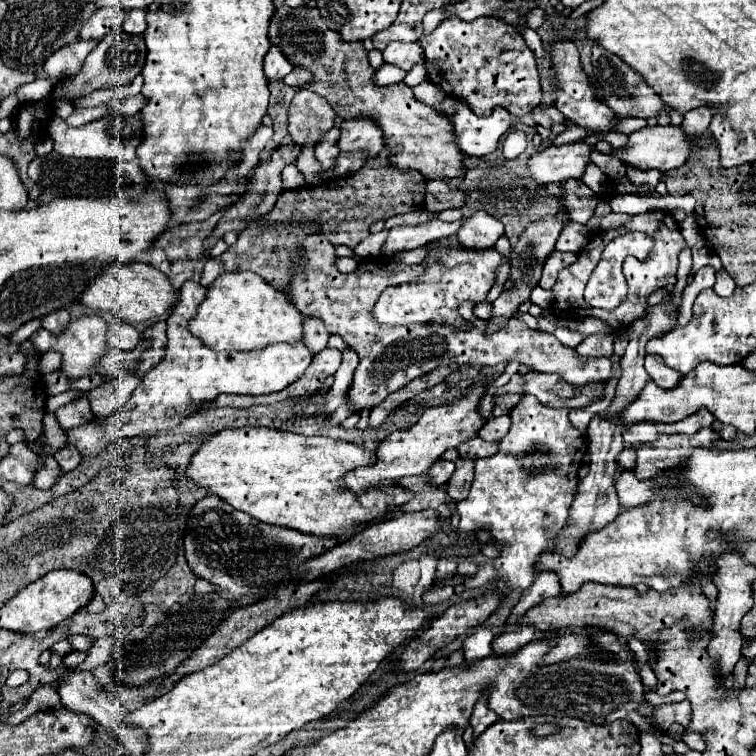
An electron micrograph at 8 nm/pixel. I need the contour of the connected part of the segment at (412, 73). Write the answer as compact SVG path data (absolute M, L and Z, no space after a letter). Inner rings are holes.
M417 64L417 66L413 66L413 68L407 72L405 82L423 82L423 80L427 78L425 72L427 72L427 70L425 70L425 64Z

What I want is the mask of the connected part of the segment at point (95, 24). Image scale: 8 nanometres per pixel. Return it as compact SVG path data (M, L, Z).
M115 8L97 10L97 12L81 26L79 38L81 38L81 40L101 40L105 34L121 32L121 30L123 30L123 18L125 18L125 10L115 10Z

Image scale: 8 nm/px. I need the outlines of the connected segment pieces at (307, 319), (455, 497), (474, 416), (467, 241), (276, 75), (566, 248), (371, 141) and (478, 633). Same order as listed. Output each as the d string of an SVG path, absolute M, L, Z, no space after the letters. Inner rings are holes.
M303 316L303 342L307 344L307 348L317 354L327 346L329 340L329 332L325 330L323 322L319 318L313 316Z
M465 464L465 466L457 468L455 474L451 476L451 480L447 482L447 496L453 502L467 498L469 488L471 488L471 478L473 478L473 464Z
M483 384L473 386L469 392L465 392L465 398L455 402L455 404L447 404L447 406L439 406L439 408L427 408L425 414L421 416L421 420L413 428L391 432L383 442L379 442L377 452L375 452L377 454L375 464L347 472L341 478L341 482L353 494L363 494L371 486L377 486L385 480L397 482L397 480L407 478L407 476L423 474L431 466L431 462L435 462L445 450L455 448L469 438L475 438L479 428L485 424L485 420L477 414L479 400L481 400L481 386Z
M475 212L473 216L465 218L459 232L457 232L457 240L461 246L467 248L491 248L495 246L497 238L503 234L503 224L485 214L485 212Z
M275 46L267 52L263 68L265 68L267 80L283 80L293 70L293 66L287 62L287 58L283 58L279 48L275 48Z
M569 220L565 224L565 228L561 230L561 236L557 238L555 250L559 250L559 252L575 252L577 254L579 250L583 250L583 246L587 246L587 242L589 242L589 228Z
M355 118L355 122L341 124L341 136L337 140L339 152L365 152L371 160L383 150L383 146L383 134L379 134L379 126L375 126L375 122Z
M477 626L473 630L473 634L469 634L463 642L463 652L465 652L465 660L467 664L479 662L483 658L487 658L491 654L491 640L493 640L493 630L487 626Z

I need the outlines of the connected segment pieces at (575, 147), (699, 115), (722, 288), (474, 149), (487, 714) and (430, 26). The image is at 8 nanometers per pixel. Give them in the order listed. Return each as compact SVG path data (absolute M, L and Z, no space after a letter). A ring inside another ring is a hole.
M573 142L565 146L549 146L543 152L533 154L527 160L531 178L537 184L563 182L569 178L581 178L589 158L591 146L583 142Z
M707 106L707 108L695 108L695 110L689 110L685 114L685 120L683 120L683 130L687 130L687 134L703 134L709 124L711 124L711 118L713 118L713 108Z
M719 270L719 272L717 272L717 282L715 282L713 290L715 290L715 294L727 298L727 296L733 294L733 290L735 290L735 282L731 280L731 276L729 276L725 270Z
M457 100L457 110L449 116L455 142L467 156L487 156L497 148L499 138L511 128L511 114L497 106L489 116L477 116L463 100Z
M479 698L473 706L473 712L471 712L471 726L473 726L473 732L479 734L483 732L487 726L491 726L499 716L493 714L491 708L487 708L487 698Z
M431 10L431 12L425 16L425 20L423 20L425 34L429 34L429 30L435 30L435 26L439 26L439 22L443 20L441 12L443 12L443 10Z

